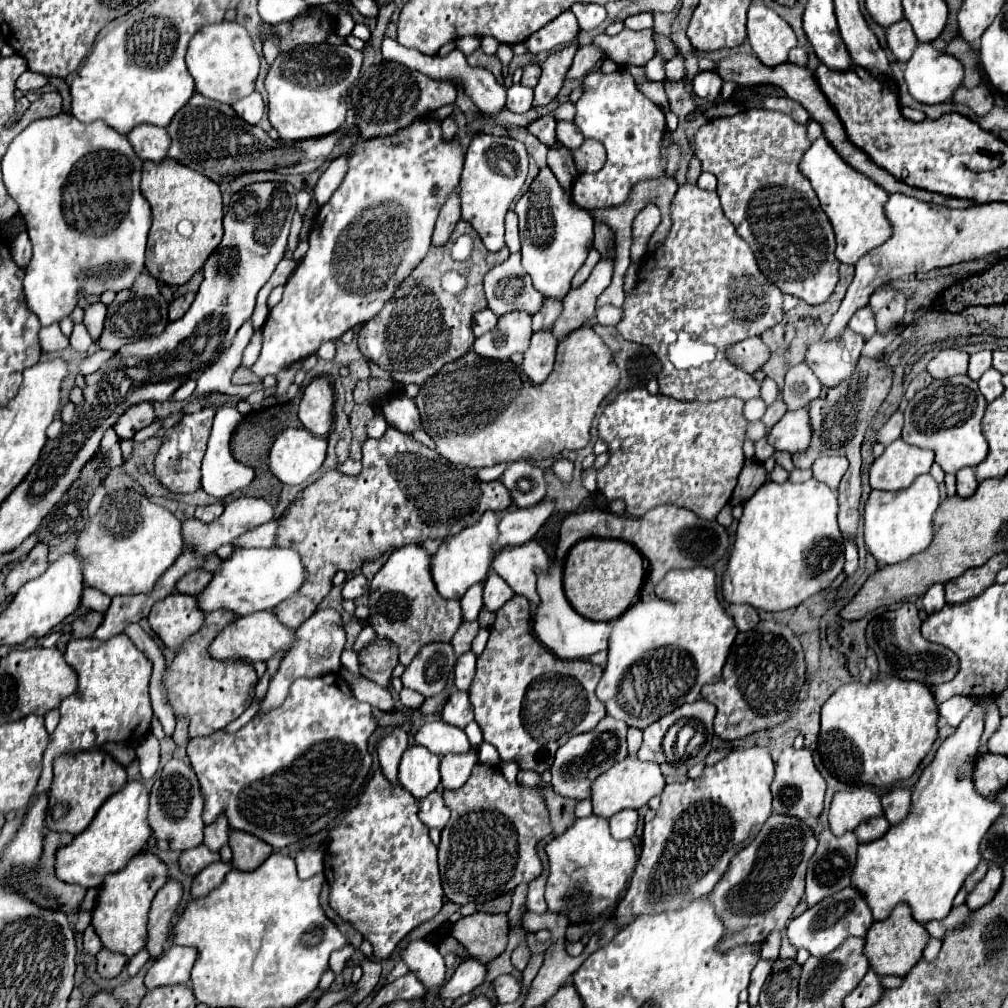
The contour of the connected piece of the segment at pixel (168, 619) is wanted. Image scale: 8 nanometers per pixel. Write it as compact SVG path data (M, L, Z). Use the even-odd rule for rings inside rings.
M171 593L153 605L149 613L149 625L161 637L165 647L175 651L187 637L201 629L203 617L205 613L197 607L195 597Z

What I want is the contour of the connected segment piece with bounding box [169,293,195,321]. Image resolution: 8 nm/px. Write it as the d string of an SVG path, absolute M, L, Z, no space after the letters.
M187 293L185 297L179 297L179 299L171 301L171 305L169 305L169 319L171 319L171 321L181 319L181 317L185 315L185 311L191 307L193 299L195 299L195 295L193 295L193 293Z

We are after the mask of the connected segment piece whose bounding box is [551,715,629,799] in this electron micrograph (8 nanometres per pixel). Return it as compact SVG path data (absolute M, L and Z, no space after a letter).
M607 715L601 719L601 723L595 729L571 737L563 747L557 749L555 763L551 767L553 789L557 789L557 793L561 793L565 797L587 799L591 795L593 781L601 773L605 773L607 769L611 769L613 765L617 765L619 761L623 761L627 757L627 743L625 743L627 729L629 727L625 725L625 721L617 721L611 715Z

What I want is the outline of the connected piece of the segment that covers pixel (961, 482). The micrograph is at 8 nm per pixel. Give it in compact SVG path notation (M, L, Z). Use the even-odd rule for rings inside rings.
M965 467L957 473L957 495L967 499L977 491L977 479L975 479L975 471L971 467Z

